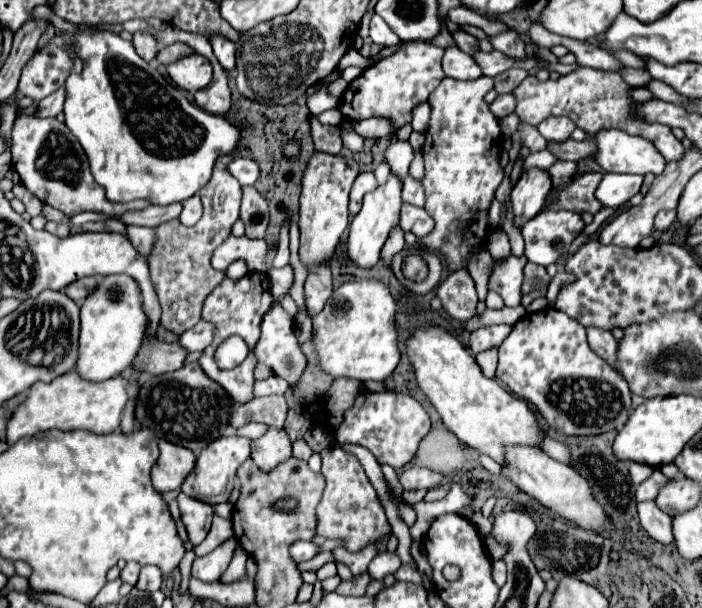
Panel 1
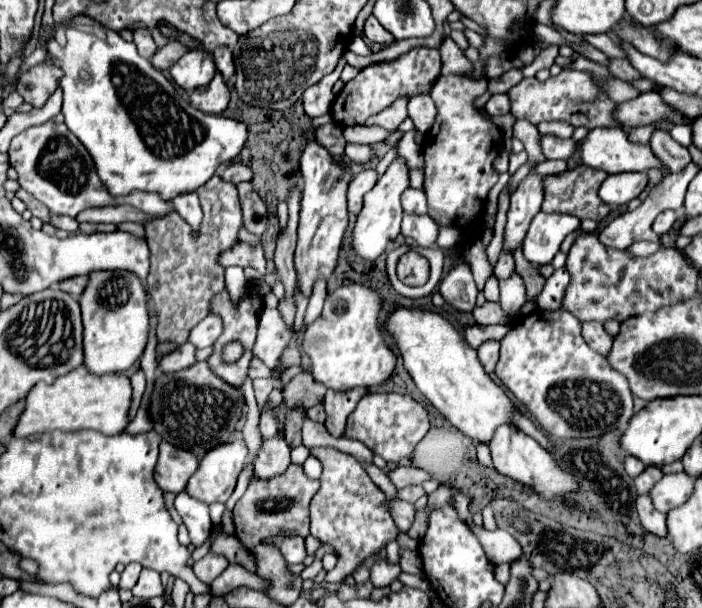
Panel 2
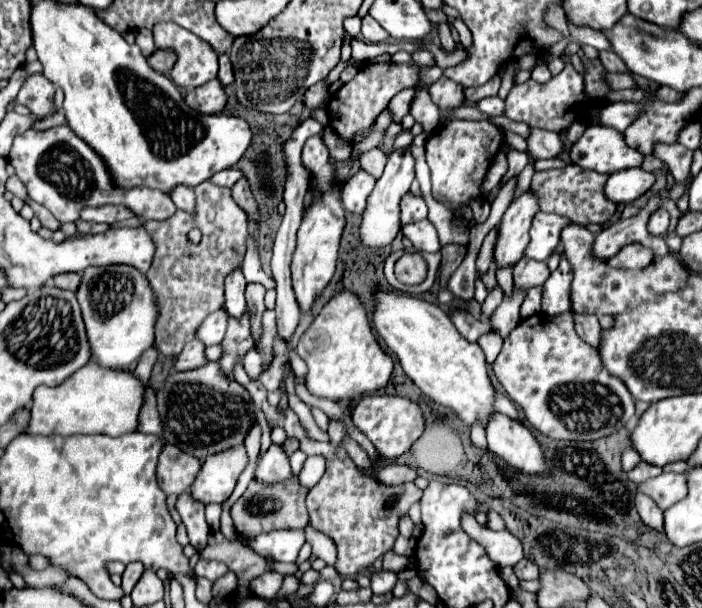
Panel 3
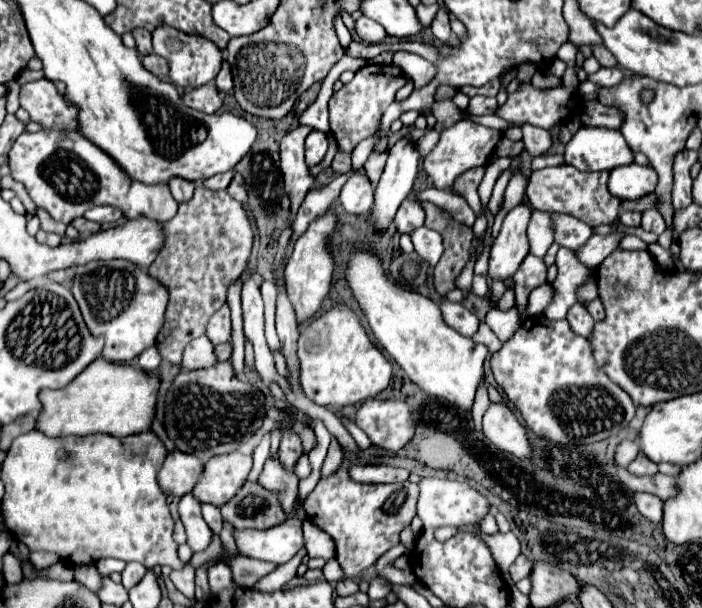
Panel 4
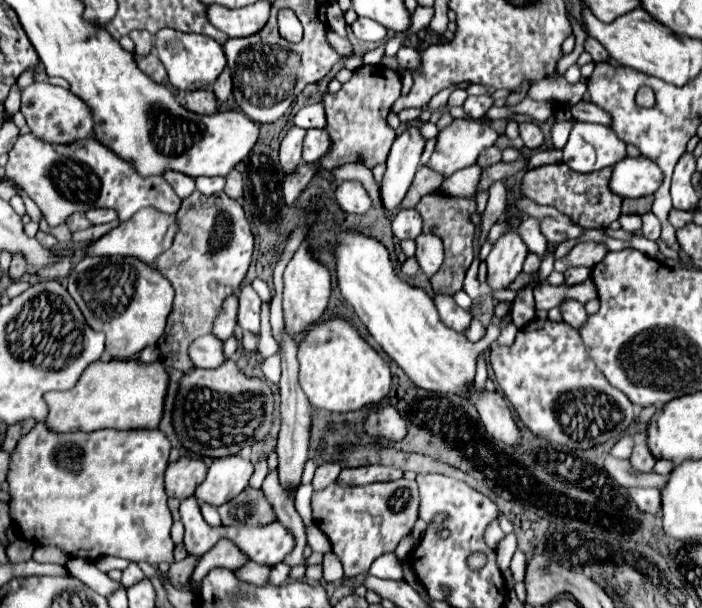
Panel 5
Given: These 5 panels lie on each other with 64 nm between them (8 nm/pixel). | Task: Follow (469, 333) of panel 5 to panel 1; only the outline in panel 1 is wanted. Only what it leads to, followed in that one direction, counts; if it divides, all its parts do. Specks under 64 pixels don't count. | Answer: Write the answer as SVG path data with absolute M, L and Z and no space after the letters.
M488 350L488 352L478 354L478 356L476 356L476 362L478 362L478 366L482 368L482 374L484 374L484 376L494 378L496 364L498 364L498 350Z

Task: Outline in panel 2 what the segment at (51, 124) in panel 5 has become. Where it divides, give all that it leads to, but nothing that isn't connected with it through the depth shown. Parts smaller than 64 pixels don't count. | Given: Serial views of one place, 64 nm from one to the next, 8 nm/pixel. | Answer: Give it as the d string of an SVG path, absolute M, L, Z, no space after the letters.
M46 56L44 62L32 66L28 72L20 76L16 90L28 104L40 108L54 94L60 76L62 76L60 68L54 66L50 56Z

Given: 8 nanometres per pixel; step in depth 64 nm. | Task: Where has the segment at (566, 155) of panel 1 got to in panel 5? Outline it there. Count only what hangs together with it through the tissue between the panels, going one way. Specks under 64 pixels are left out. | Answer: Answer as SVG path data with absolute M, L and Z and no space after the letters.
M534 122L520 124L520 138L528 150L538 150L544 144L544 134Z

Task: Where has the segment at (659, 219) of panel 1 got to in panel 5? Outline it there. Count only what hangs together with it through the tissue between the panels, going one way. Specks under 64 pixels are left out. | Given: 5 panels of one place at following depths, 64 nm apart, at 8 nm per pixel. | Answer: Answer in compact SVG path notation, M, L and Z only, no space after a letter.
M646 212L642 216L642 230L644 230L646 238L658 240L660 238L660 220L652 212Z

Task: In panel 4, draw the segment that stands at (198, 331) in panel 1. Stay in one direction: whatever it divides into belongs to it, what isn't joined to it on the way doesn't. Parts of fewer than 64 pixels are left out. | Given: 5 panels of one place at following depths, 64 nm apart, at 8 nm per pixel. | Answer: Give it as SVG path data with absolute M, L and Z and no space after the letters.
M224 304L208 320L206 336L208 336L208 340L212 340L212 344L222 344L222 342L230 340L230 308L228 308L228 304Z

